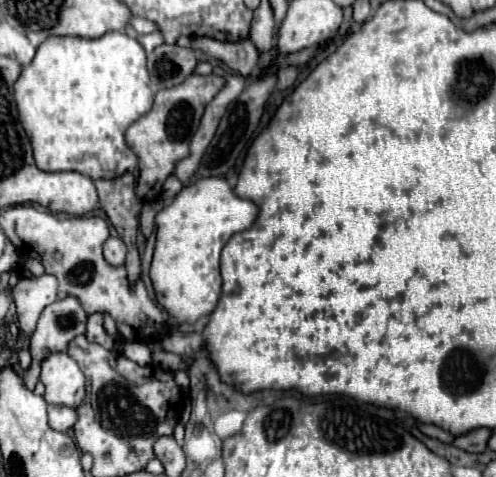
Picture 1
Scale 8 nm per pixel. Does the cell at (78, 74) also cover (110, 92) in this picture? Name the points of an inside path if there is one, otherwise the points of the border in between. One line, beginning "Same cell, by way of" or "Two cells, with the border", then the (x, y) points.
Same cell, by way of (113, 85)

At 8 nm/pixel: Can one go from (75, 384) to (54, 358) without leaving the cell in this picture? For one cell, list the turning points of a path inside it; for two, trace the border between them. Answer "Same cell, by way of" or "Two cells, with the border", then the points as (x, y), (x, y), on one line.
Same cell, by way of (73, 384)

